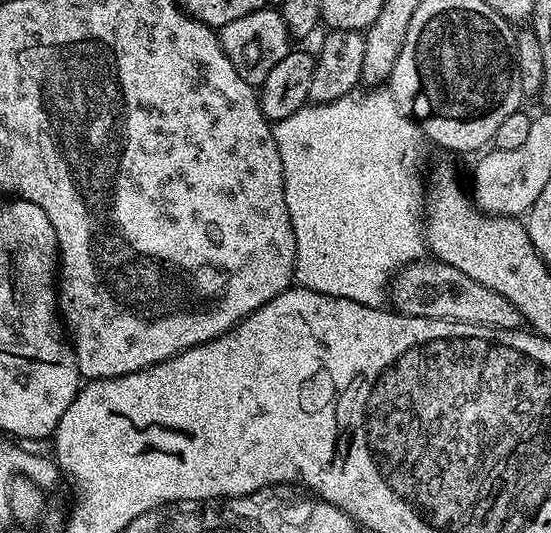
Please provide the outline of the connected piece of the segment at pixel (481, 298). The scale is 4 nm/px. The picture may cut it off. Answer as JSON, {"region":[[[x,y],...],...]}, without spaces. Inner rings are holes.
{"region":[[[420,259],[394,274],[389,286],[389,301],[394,312],[403,313],[406,317],[464,321],[494,329],[523,329],[525,325],[521,311],[517,311],[505,295],[489,291],[489,287],[477,283],[477,279],[469,279],[469,275],[457,271],[457,267],[434,259]]]}

